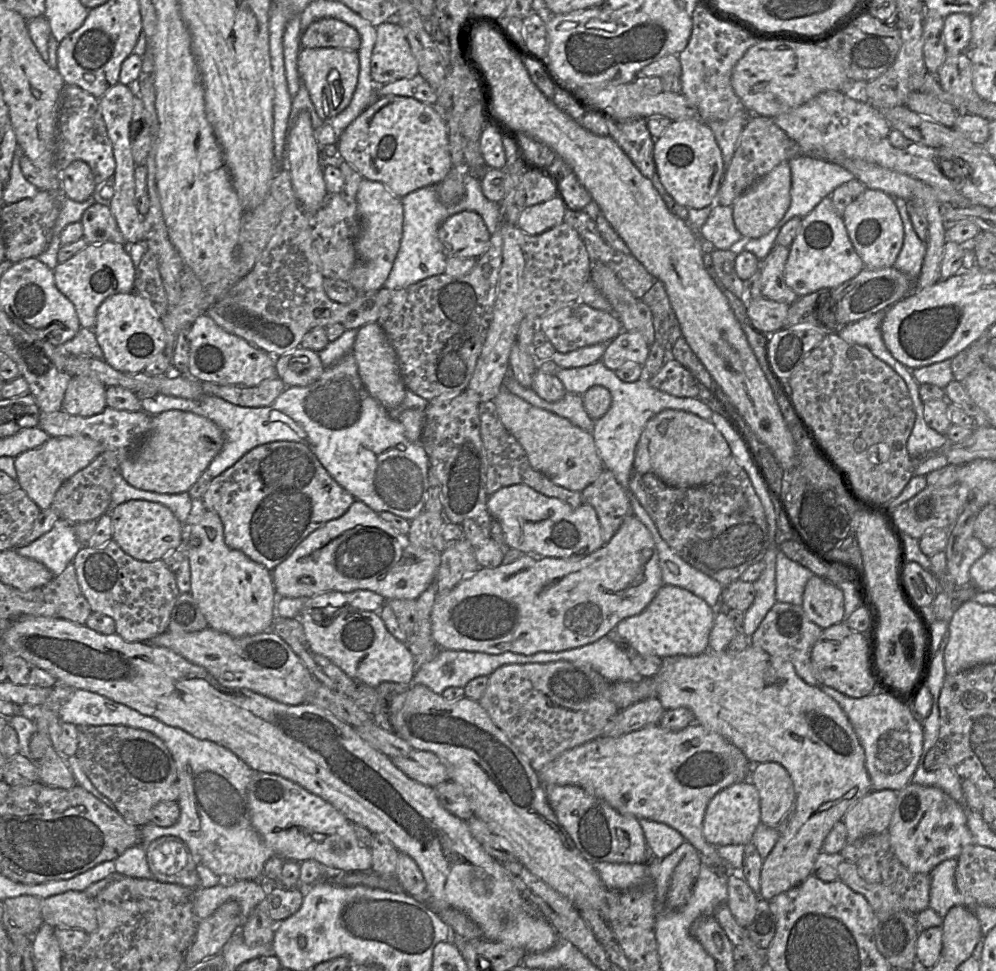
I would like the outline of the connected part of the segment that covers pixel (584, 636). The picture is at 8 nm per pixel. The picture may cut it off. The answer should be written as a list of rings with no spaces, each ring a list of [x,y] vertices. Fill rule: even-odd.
[[[634,515],[627,517],[612,539],[601,548],[582,557],[555,558],[546,556],[522,555],[508,564],[501,564],[495,568],[478,568],[477,571],[462,580],[446,594],[436,597],[431,609],[431,633],[434,642],[446,650],[462,650],[470,652],[483,652],[488,654],[501,654],[514,652],[532,655],[537,652],[557,652],[577,648],[592,643],[614,629],[617,623],[627,617],[639,614],[650,603],[659,588],[663,585],[659,566],[658,552],[653,537],[648,528]]]

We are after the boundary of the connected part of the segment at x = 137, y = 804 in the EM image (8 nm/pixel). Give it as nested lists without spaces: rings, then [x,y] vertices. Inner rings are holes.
[[[78,725],[77,734],[76,757],[82,769],[128,823],[145,826],[150,823],[155,805],[178,801],[180,786],[176,763],[164,742],[153,733],[125,725]]]

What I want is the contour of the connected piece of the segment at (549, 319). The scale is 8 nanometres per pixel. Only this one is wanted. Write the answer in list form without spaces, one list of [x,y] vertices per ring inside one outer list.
[[[577,302],[567,305],[551,314],[541,317],[540,330],[554,346],[556,352],[568,353],[582,347],[611,342],[617,337],[623,327],[620,320],[613,314]]]

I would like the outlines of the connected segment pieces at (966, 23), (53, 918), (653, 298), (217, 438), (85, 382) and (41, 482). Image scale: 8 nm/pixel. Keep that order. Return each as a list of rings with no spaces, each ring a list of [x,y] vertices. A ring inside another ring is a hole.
[[[956,12],[944,19],[944,39],[947,54],[955,55],[966,52],[971,40],[972,16]]]
[[[67,891],[41,901],[45,924],[56,928],[81,929],[90,934],[98,928],[97,904],[84,891]]]
[[[657,280],[643,296],[642,301],[651,310],[656,341],[664,349],[665,360],[674,359],[672,348],[683,335],[664,284]]]
[[[186,411],[154,415],[150,430],[129,447],[118,450],[121,477],[137,489],[164,494],[187,492],[224,445],[223,431],[211,420]]]
[[[72,377],[62,400],[62,409],[71,415],[92,416],[106,407],[106,386],[87,377]]]
[[[49,437],[42,445],[27,450],[15,458],[18,487],[23,489],[41,510],[49,508],[62,483],[89,465],[102,452],[101,445],[89,437]]]

